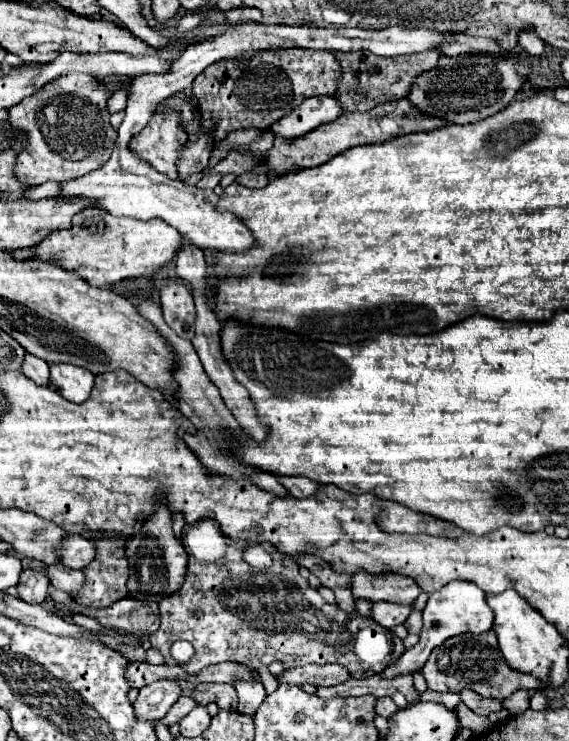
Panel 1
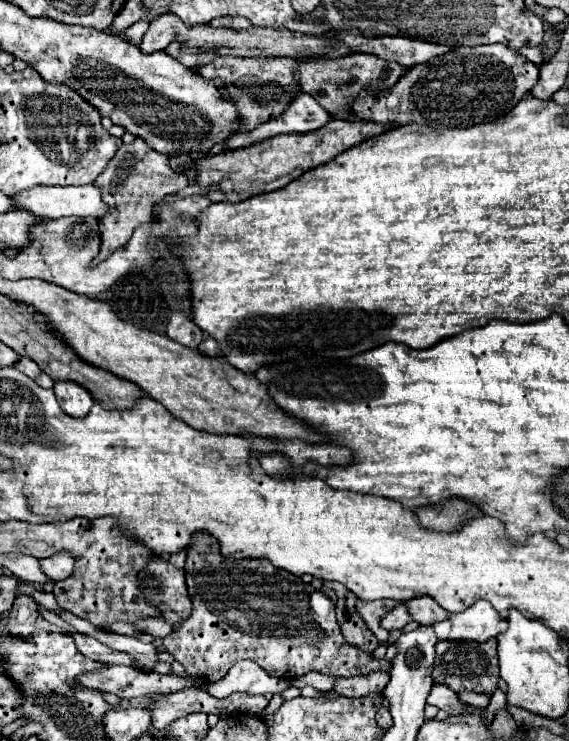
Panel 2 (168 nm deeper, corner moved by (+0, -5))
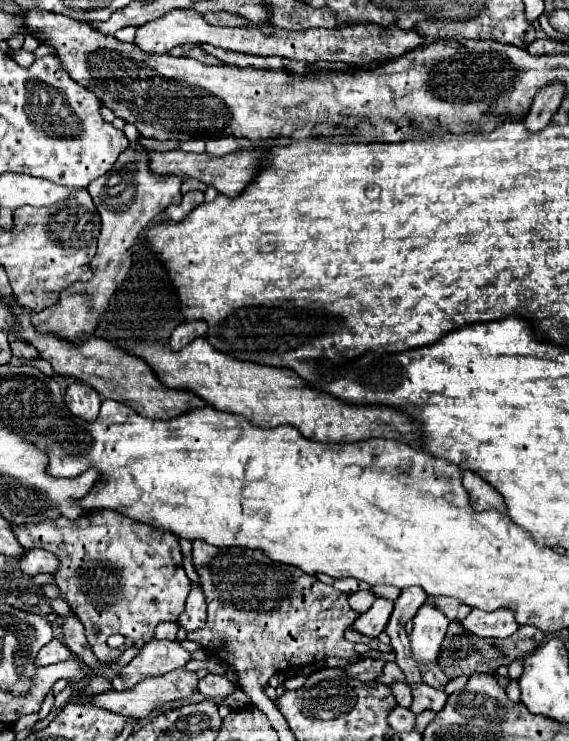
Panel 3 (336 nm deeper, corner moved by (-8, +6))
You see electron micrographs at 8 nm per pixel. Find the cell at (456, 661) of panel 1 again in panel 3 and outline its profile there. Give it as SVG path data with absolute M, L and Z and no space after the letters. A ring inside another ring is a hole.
M451 621L447 635L443 639L443 647L439 653L439 665L443 667L443 671L447 673L449 679L455 679L459 675L467 675L471 677L473 673L487 673L487 675L495 675L497 667L501 665L509 665L511 661L515 661L517 657L521 657L523 653L529 653L533 647L537 647L541 641L545 639L545 633L537 627L529 627L523 625L517 629L515 635L505 637L505 639L483 639L477 637L469 631L465 631L461 627L459 621Z

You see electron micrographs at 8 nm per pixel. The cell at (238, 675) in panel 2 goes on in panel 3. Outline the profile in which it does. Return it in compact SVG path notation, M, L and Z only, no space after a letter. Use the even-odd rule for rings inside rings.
M207 675L205 679L199 681L199 693L203 693L209 699L217 699L217 697L227 697L233 691L233 683L229 681L227 675Z

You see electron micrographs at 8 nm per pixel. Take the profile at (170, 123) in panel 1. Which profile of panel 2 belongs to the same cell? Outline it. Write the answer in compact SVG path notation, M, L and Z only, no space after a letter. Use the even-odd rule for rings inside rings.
M141 138L133 140L131 144L123 144L115 158L107 164L107 168L97 176L95 186L101 188L101 198L109 206L109 214L97 218L101 226L101 250L97 258L91 262L97 266L99 262L107 260L115 250L125 248L127 242L133 236L133 230L139 224L153 220L153 208L169 194L179 192L189 184L185 174L175 174L175 170L169 166L169 156L159 154L147 146Z

